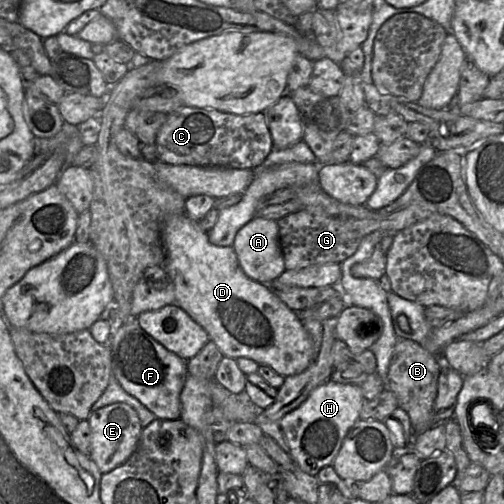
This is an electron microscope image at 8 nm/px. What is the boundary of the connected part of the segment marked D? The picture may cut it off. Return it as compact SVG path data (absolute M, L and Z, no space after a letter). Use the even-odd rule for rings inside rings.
M186 213L165 218L161 241L165 251L163 267L174 285L175 303L204 328L224 356L252 359L285 377L299 374L311 364L315 358L313 341L297 313L283 303L267 284L254 281L244 273L232 246L212 244L207 232Z

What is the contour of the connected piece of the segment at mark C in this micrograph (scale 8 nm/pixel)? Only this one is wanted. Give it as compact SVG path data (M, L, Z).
M181 106L167 114L156 135L157 159L171 165L259 167L273 149L263 112L236 115L214 108Z

